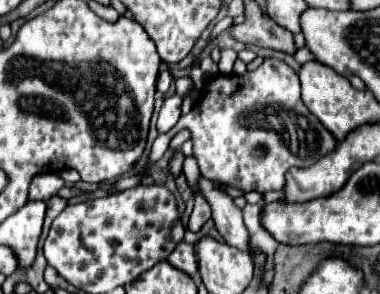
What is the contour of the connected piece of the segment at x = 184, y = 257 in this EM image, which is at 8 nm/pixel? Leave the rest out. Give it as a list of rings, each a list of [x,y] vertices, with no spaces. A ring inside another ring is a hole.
[[[182,241],[182,243],[172,251],[172,255],[168,257],[168,263],[170,263],[170,265],[174,265],[176,269],[184,271],[184,273],[186,273],[186,275],[190,275],[190,277],[196,277],[196,273],[198,273],[194,247],[192,247],[192,245],[188,245],[188,243],[184,243],[184,241]]]

